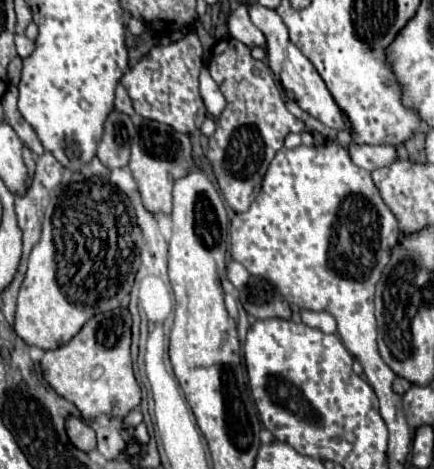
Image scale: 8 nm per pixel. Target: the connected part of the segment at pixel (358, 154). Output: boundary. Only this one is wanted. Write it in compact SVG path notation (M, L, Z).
M349 145L349 155L353 159L355 165L367 169L367 171L375 171L381 167L387 167L389 163L393 163L393 159L397 159L397 149L389 147L389 145Z

